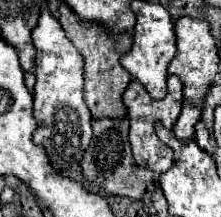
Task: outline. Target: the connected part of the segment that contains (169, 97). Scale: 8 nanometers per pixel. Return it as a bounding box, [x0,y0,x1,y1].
[123,75,183,173]

